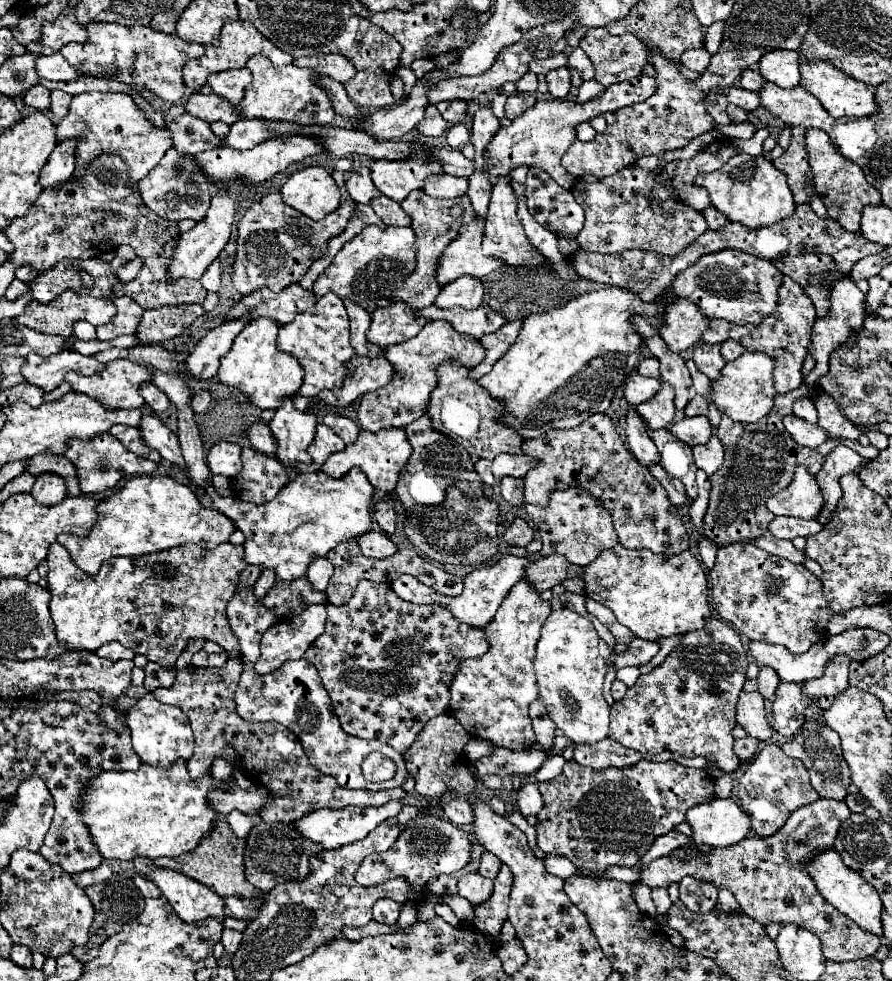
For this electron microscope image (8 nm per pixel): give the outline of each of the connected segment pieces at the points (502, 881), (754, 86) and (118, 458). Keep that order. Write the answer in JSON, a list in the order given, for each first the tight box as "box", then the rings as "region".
[{"box":[473,865,511,937],"region":[[[501,865],[501,871],[495,879],[495,891],[489,901],[475,907],[475,919],[473,925],[481,933],[489,933],[491,937],[497,937],[501,933],[501,927],[507,919],[507,901],[511,893],[511,869],[507,865]]]},{"box":[741,69,765,91],"region":[[[747,69],[747,71],[741,75],[741,87],[747,89],[747,91],[759,91],[759,89],[763,89],[763,83],[765,83],[765,79],[763,79],[757,71]]]},{"box":[63,433,157,495],"region":[[[109,433],[93,437],[91,441],[79,441],[79,439],[71,441],[67,447],[67,453],[63,453],[63,457],[67,457],[77,469],[81,495],[93,495],[93,493],[109,491],[109,489],[117,487],[121,479],[129,479],[135,475],[151,475],[157,469],[157,465],[151,463],[149,459],[139,457],[135,453],[129,453],[129,449],[125,449],[123,443],[119,443]]]}]

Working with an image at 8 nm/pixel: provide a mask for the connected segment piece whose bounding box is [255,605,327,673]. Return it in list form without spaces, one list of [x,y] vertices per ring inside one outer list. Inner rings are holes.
[[[309,605],[295,619],[281,621],[281,623],[273,625],[261,639],[261,657],[255,663],[255,669],[259,673],[271,673],[271,671],[279,669],[289,659],[301,659],[305,655],[305,651],[311,647],[311,643],[325,631],[325,621],[327,621],[325,605]]]

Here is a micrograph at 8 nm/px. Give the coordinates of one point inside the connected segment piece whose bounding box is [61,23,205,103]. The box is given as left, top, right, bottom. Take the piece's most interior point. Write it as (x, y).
(140, 56)

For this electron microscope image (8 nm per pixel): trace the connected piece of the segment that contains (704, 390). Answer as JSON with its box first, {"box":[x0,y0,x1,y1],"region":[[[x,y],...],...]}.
{"box":[685,359,711,401],"region":[[[687,359],[685,365],[687,365],[689,373],[691,373],[691,379],[693,379],[693,387],[695,387],[695,391],[697,391],[699,395],[703,395],[703,397],[709,401],[709,399],[711,399],[711,379],[707,379],[705,375],[701,375],[699,369],[695,367],[695,363],[693,363],[691,359]]]}

